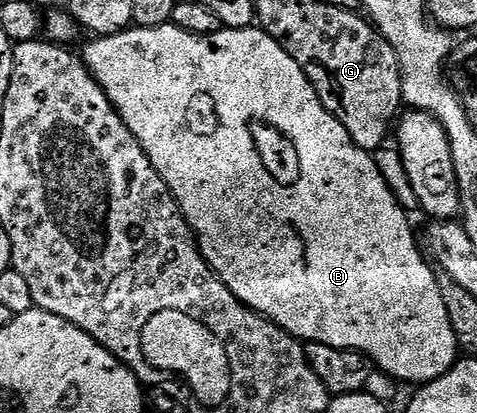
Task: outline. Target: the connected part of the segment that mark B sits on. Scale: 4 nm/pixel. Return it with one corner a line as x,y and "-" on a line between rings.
174,24
161,25
151,29
131,27
111,37
98,37
84,52
86,68
93,73
95,80
114,104
114,110
122,116
122,122
132,131
140,147
148,155
152,167
164,179
170,194
178,202
182,218
190,224
190,229
198,238
198,249
203,259
209,263
214,274
220,278
253,312
278,326
284,333
297,337
303,343
315,341
337,349
352,349
364,353
386,376
399,383
418,381
425,383
443,377
459,360
460,350
456,331
448,319
444,299
438,286
435,270
430,270
428,262
418,250
414,229
406,218
404,210
398,206
388,182
382,178
378,165
367,150
356,147
348,131
322,105
312,83
304,75
300,63
276,43
260,27
249,29
228,29
201,37
184,31

